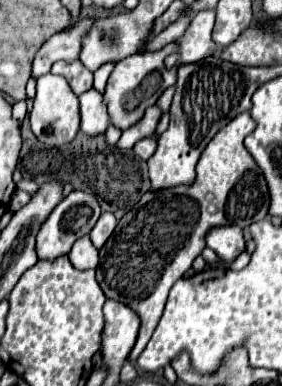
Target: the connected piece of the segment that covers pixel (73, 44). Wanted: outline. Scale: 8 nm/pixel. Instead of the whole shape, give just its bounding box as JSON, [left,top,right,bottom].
[32,16,94,78]

